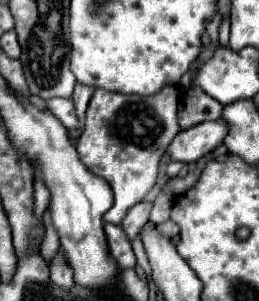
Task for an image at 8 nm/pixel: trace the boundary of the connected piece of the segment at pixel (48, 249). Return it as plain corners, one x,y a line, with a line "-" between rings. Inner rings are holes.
44,214
44,224
46,224
46,234
44,234
44,240
42,240
42,244
40,244
40,256
48,262
48,264
52,264
52,260
56,258
56,252
58,252
58,248
60,248
60,244
58,244
58,236
56,236
56,232
54,232
54,228
52,228
52,222
50,222
50,218
48,218
48,214

